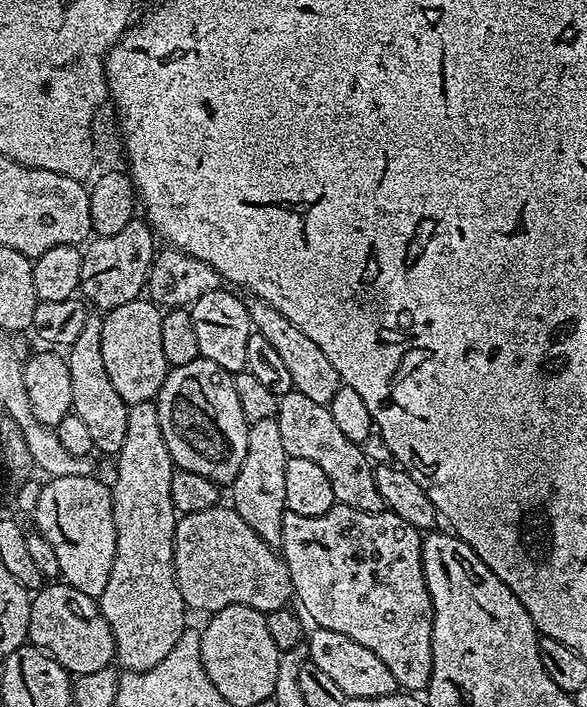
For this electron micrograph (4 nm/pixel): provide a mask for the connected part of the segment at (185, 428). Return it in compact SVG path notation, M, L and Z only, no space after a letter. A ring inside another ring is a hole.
M203 358L186 362L186 366L169 371L154 403L173 465L202 474L215 484L231 485L242 470L242 458L246 458L249 426L242 414L242 402L238 402L238 390L234 390L233 373Z

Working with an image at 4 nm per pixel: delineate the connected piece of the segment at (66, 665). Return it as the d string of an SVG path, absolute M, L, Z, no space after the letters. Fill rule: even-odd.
M48 582L31 597L28 640L31 647L42 649L73 677L94 674L109 667L116 658L116 643L110 622L102 614L97 597L82 594L63 582Z

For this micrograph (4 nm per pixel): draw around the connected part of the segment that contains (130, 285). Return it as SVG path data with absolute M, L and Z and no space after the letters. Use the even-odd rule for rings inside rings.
M134 218L126 222L126 227L118 230L118 234L96 236L83 249L79 295L93 309L100 308L96 310L126 306L126 302L141 299L148 283L148 272L152 268L152 259L155 258L157 251L157 237L152 227L148 225L147 219L144 218Z

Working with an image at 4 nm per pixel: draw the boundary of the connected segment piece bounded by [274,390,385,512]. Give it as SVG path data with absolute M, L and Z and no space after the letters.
M293 390L279 397L274 418L278 422L282 446L286 446L288 457L306 458L319 466L326 473L326 478L330 478L337 504L345 504L363 512L385 511L384 499L376 485L374 465L366 458L361 445L350 442L350 438L342 434L328 405L313 402L311 398L306 398L306 394L298 394Z

